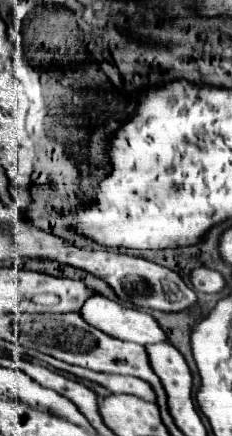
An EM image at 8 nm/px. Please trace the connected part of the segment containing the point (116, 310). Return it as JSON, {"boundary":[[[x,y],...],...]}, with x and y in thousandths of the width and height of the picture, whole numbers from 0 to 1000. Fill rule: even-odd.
{"boundary":[[[427,672],[366,690],[366,700],[341,709],[341,722],[366,727],[366,736],[384,736],[384,745],[409,755],[435,755],[444,764],[470,764],[522,782],[599,791],[720,782],[685,741],[642,718],[547,709]]]}

